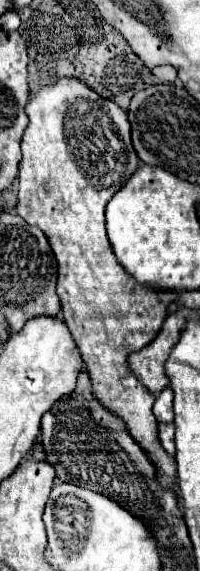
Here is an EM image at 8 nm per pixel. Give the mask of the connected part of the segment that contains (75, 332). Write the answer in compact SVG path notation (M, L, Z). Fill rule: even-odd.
M62 77L54 83L40 87L30 95L26 103L28 127L22 137L22 159L20 159L20 175L18 175L18 203L16 213L34 227L40 227L58 261L58 297L62 301L62 317L72 331L72 337L80 349L84 365L88 369L94 395L104 401L120 419L126 421L128 431L136 437L142 449L148 451L152 461L160 471L160 481L164 485L174 487L176 463L168 453L160 449L156 441L156 417L152 415L154 395L148 393L132 373L126 369L126 359L132 351L146 347L160 331L166 309L174 301L174 293L170 291L154 291L150 287L138 285L128 273L118 265L110 241L106 237L104 227L104 207L110 197L120 191L120 187L134 175L140 165L140 159L134 151L130 139L130 123L126 111L118 107L114 101L98 95L92 87L76 77Z

